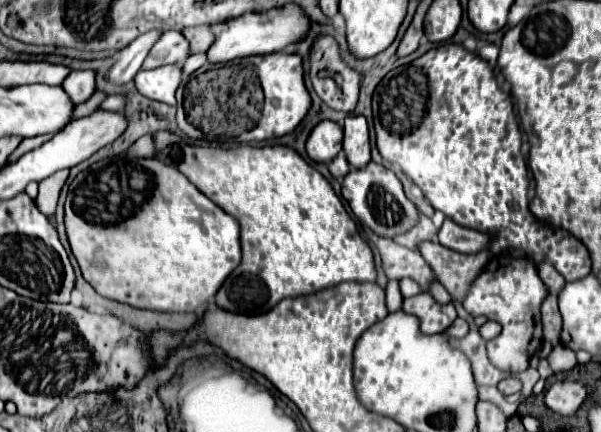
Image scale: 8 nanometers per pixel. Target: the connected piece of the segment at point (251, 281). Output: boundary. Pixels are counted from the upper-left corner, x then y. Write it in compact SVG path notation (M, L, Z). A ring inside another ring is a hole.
M156 132L154 134L154 142L156 142L156 158L160 162L168 162L168 164L174 164L180 172L184 172L188 176L188 180L192 180L196 184L196 188L200 188L214 204L220 204L222 210L226 210L228 214L232 214L238 222L240 222L240 242L242 242L242 264L228 276L228 280L222 284L220 292L216 294L216 304L222 308L222 310L228 310L228 312L234 312L234 314L246 314L246 316L256 316L256 314L262 314L262 312L268 312L272 310L282 298L288 298L288 296L308 296L316 290L322 290L322 288L332 288L332 286L338 286L340 282L376 282L376 266L374 266L374 254L368 246L368 242L362 238L358 226L354 224L354 220L350 218L350 214L346 212L346 208L342 206L342 202L338 200L336 192L332 190L332 186L328 184L328 180L318 172L314 170L308 162L302 160L302 156L298 152L294 152L292 148L288 146L264 146L264 148L254 148L254 146L240 146L240 148L232 148L232 150L222 150L222 148L200 148L200 146L190 146L190 144L184 144L180 142L180 138L176 134L170 134L170 132Z

